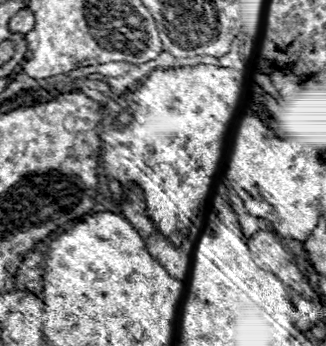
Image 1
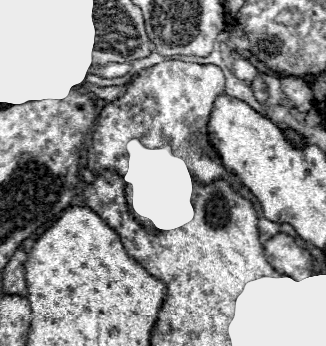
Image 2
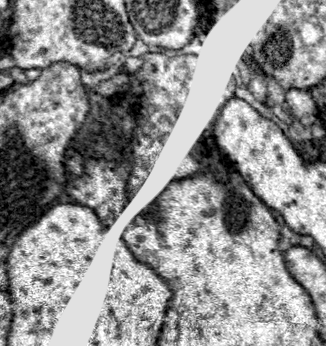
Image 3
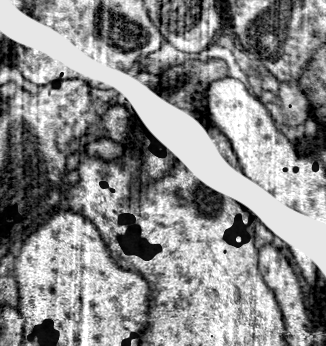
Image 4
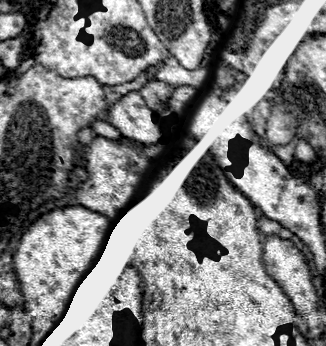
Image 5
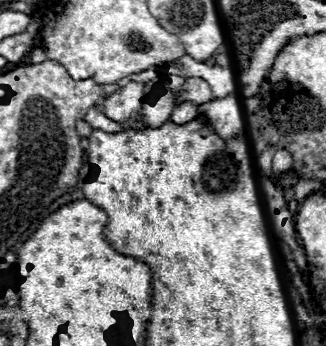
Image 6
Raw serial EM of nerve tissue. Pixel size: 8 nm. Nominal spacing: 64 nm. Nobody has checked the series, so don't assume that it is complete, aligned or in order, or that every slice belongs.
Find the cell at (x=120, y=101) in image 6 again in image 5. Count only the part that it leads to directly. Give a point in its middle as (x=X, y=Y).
(x=133, y=118)

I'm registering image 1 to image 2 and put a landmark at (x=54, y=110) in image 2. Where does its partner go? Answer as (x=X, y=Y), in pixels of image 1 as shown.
(x=65, y=112)

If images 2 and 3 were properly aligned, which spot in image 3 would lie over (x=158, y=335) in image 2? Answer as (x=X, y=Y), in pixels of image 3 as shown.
(x=167, y=340)

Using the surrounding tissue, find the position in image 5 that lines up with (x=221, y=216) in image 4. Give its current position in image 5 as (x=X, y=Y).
(x=219, y=209)

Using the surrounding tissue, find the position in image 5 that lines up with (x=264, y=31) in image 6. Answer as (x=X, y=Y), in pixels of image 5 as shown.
(x=256, y=13)

